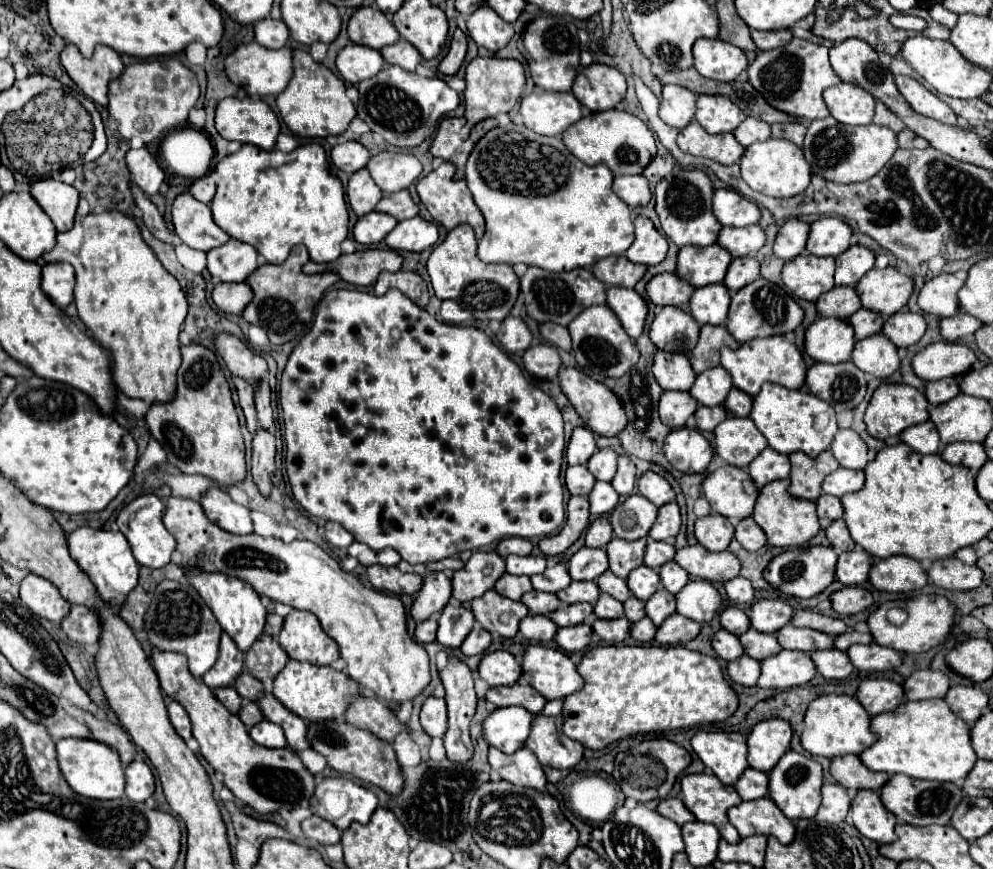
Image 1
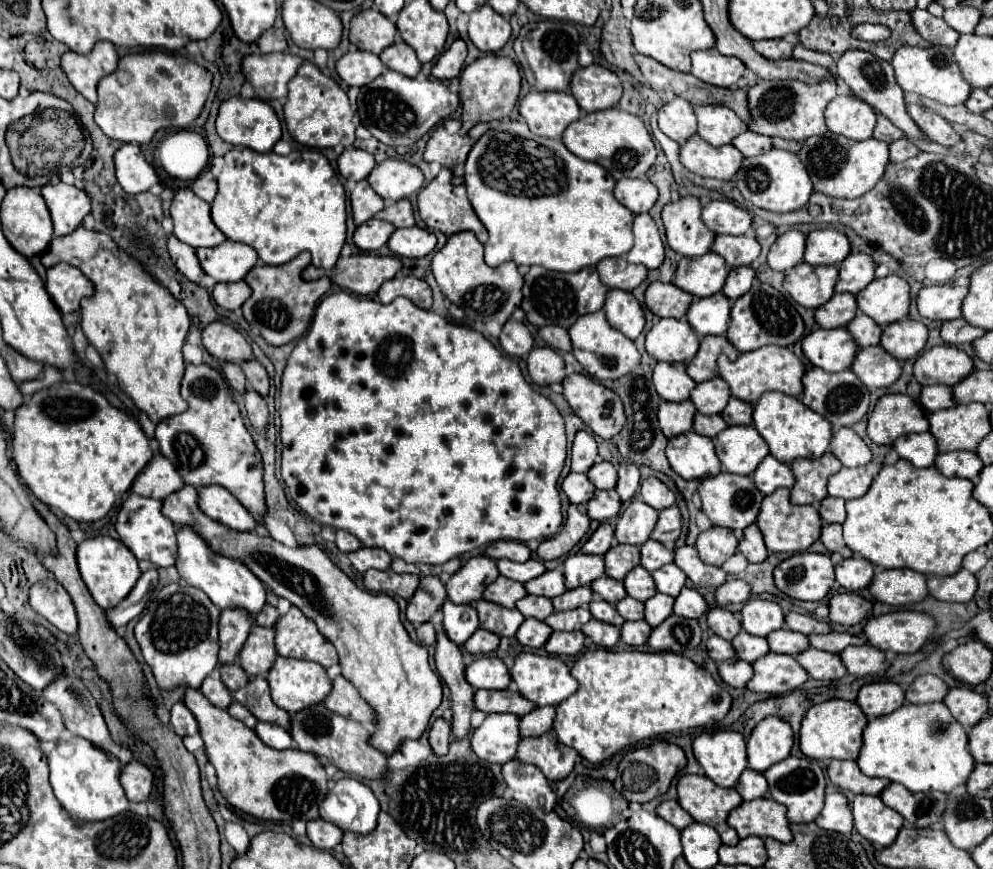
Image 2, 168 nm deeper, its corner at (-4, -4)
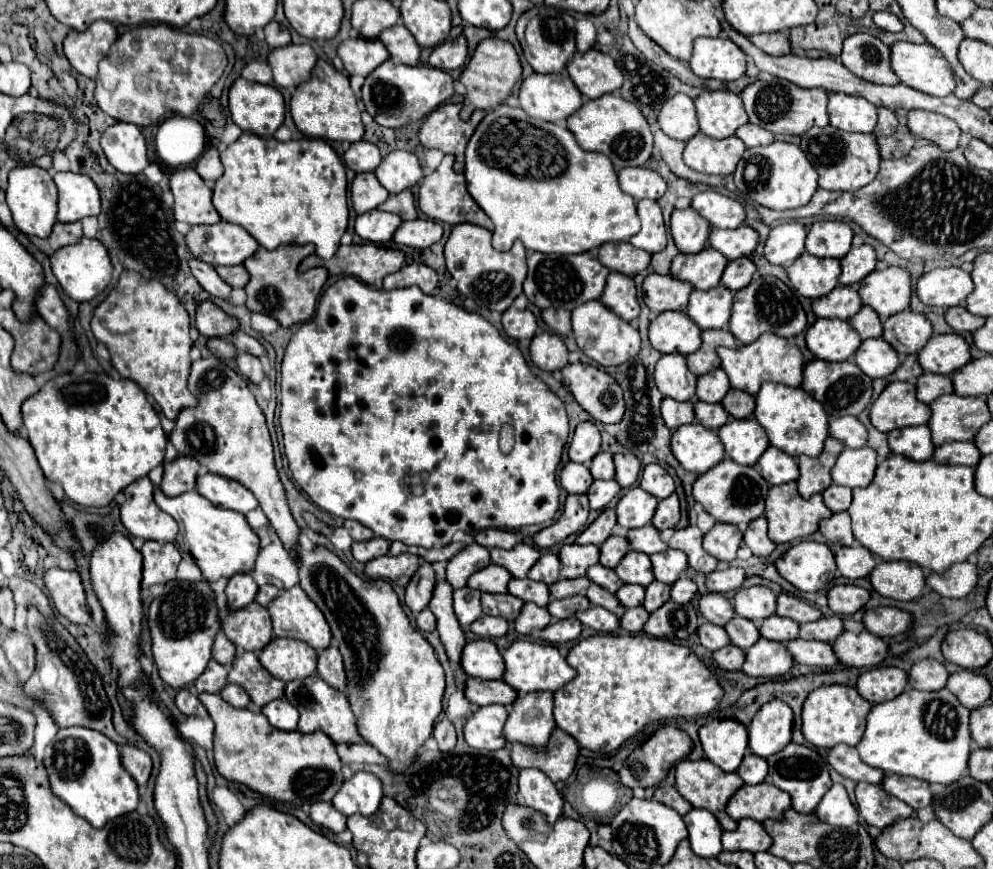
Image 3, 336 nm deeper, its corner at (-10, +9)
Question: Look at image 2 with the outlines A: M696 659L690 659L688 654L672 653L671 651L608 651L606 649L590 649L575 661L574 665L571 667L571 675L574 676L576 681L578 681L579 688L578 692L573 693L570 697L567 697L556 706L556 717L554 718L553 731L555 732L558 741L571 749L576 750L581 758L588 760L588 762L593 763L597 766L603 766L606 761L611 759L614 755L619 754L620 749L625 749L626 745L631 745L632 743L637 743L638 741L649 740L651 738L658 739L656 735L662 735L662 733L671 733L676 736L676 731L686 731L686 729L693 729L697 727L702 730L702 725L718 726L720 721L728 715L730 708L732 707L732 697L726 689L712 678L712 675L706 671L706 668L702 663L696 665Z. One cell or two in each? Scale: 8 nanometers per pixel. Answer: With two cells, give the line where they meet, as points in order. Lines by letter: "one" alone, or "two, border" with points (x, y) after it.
A: one

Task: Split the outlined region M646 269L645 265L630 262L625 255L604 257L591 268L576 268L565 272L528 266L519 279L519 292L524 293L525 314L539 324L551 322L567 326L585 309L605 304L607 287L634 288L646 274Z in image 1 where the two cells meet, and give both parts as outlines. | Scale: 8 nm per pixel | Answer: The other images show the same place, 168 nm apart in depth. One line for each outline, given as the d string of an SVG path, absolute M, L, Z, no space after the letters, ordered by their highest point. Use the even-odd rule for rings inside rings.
M612 255L600 259L591 267L594 277L607 287L627 287L632 289L646 274L647 266L632 263L625 255Z
M528 266L519 279L519 292L524 293L525 314L541 323L558 323L567 326L587 308L603 305L607 299L606 285L594 277L591 268L576 268L572 271L552 272L544 268Z

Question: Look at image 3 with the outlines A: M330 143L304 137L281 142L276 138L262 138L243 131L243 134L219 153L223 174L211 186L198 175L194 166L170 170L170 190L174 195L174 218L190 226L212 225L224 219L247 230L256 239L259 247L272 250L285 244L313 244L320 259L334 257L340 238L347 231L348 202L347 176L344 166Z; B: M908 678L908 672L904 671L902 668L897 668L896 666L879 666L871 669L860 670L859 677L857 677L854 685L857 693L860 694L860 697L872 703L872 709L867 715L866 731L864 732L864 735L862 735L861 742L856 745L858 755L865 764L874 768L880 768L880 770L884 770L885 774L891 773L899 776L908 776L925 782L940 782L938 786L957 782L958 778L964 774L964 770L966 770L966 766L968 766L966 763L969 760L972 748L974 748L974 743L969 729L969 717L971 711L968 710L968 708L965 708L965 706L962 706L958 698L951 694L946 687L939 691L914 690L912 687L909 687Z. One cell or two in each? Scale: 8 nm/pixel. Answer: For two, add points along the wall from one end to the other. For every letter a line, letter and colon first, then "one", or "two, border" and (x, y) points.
A: two, border (212, 186), (211, 201), (221, 218)
B: two, border (908, 686), (902, 693), (891, 699), (872, 705)

